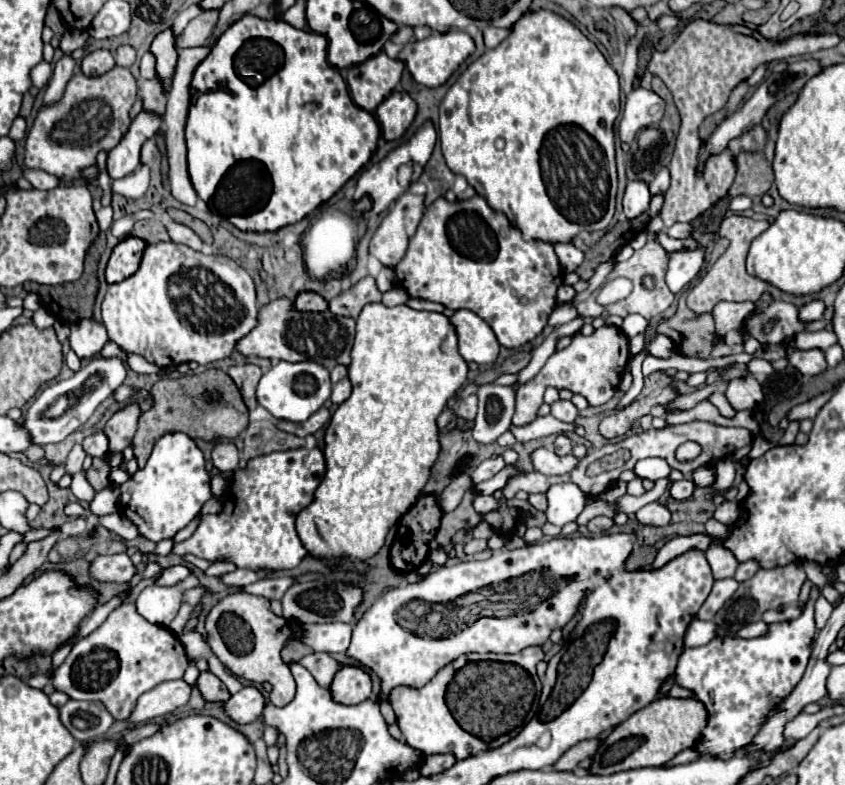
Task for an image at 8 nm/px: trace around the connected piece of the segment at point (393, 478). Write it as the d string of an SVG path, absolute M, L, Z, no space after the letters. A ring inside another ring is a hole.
M367 304L359 318L357 318L357 334L355 334L355 342L353 342L353 350L351 350L351 364L349 364L349 380L353 386L351 396L335 410L335 414L331 416L331 422L325 430L325 476L315 492L315 500L303 508L297 514L297 534L301 538L301 544L305 546L305 550L309 552L309 556L313 558L327 558L327 560L369 560L371 556L375 556L381 546L385 544L385 536L389 532L389 528L417 502L417 498L421 496L423 486L427 484L429 476L431 476L431 468L435 464L435 460L439 458L441 452L441 444L439 444L439 428L437 428L437 416L445 410L447 402L455 396L455 392L465 384L467 380L467 362L461 358L459 350L457 350L457 334L455 328L451 326L449 318L439 314L439 312L419 312L413 310L405 304L401 306L383 306L383 304Z

